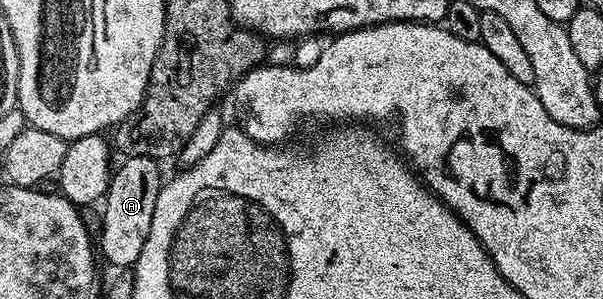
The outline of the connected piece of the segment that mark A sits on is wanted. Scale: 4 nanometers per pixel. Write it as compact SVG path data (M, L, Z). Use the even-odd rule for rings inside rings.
M129 156L121 161L112 173L108 193L102 201L104 221L98 235L98 252L116 270L128 270L136 265L142 246L146 246L146 234L150 234L150 222L154 222L154 202L158 202L162 179L161 165L148 156Z

